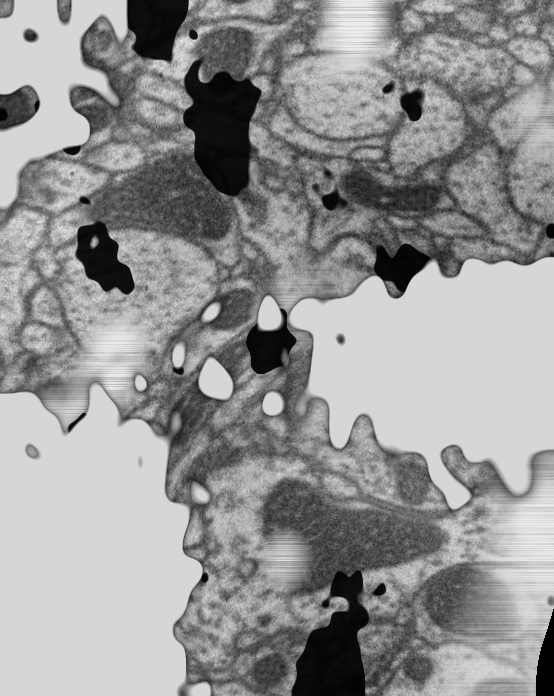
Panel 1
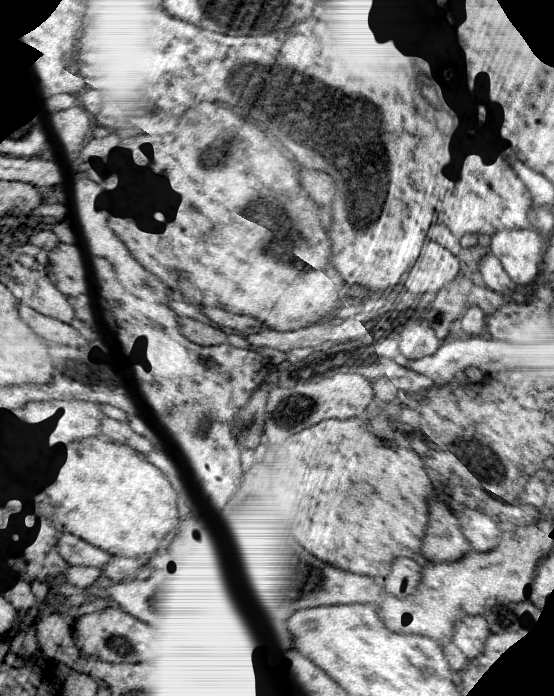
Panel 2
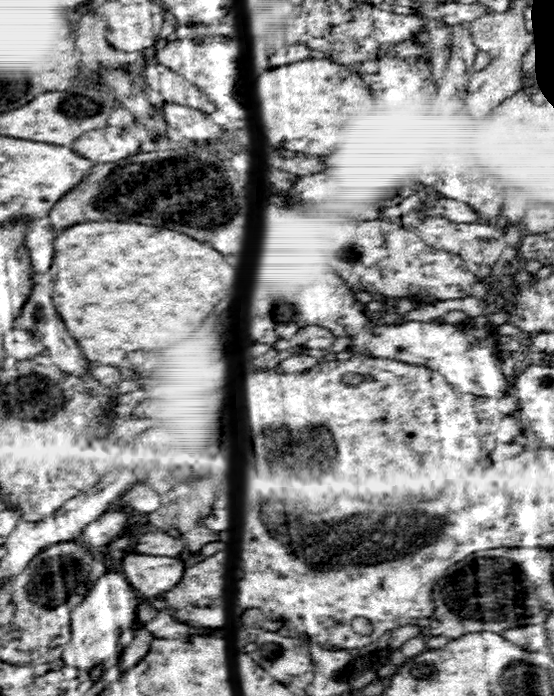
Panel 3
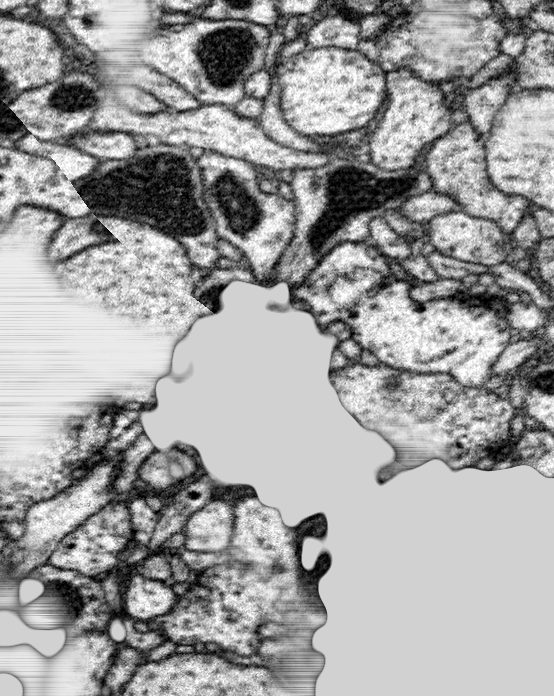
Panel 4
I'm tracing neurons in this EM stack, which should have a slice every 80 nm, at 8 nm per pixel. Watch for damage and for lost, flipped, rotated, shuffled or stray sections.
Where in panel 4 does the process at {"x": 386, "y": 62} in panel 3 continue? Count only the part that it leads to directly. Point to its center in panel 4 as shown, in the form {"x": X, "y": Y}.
{"x": 419, "y": 114}

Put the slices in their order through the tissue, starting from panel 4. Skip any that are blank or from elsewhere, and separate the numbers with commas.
4, 1, 2, 3

